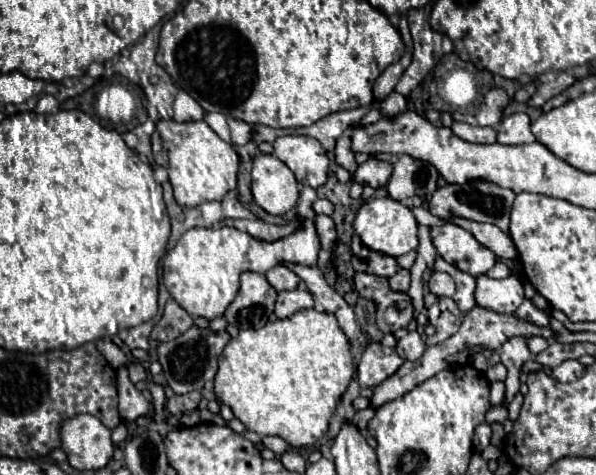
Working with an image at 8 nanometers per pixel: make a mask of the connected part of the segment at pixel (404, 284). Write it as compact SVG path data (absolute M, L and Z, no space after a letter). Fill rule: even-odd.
M399 269L397 275L393 275L389 279L389 287L391 287L391 291L403 291L405 293L409 289L409 271L407 269Z

